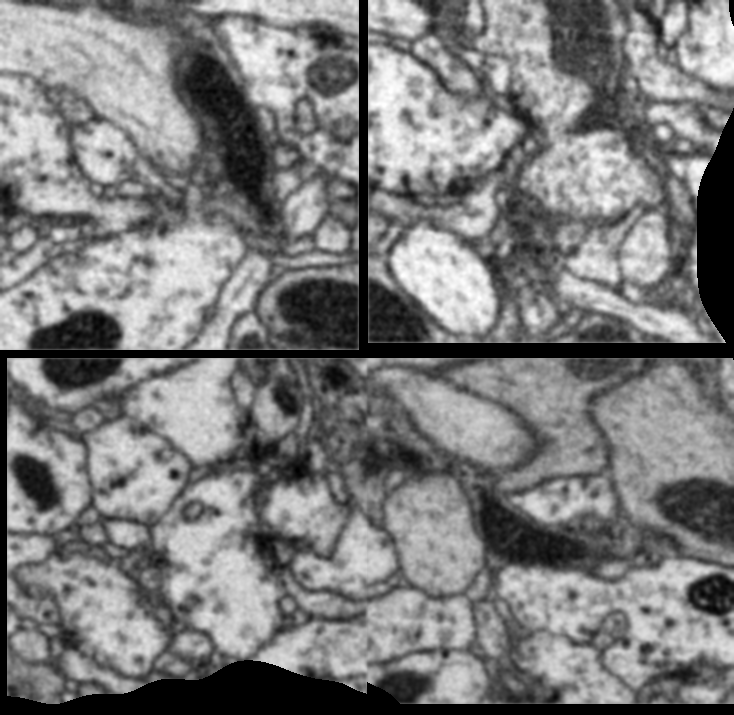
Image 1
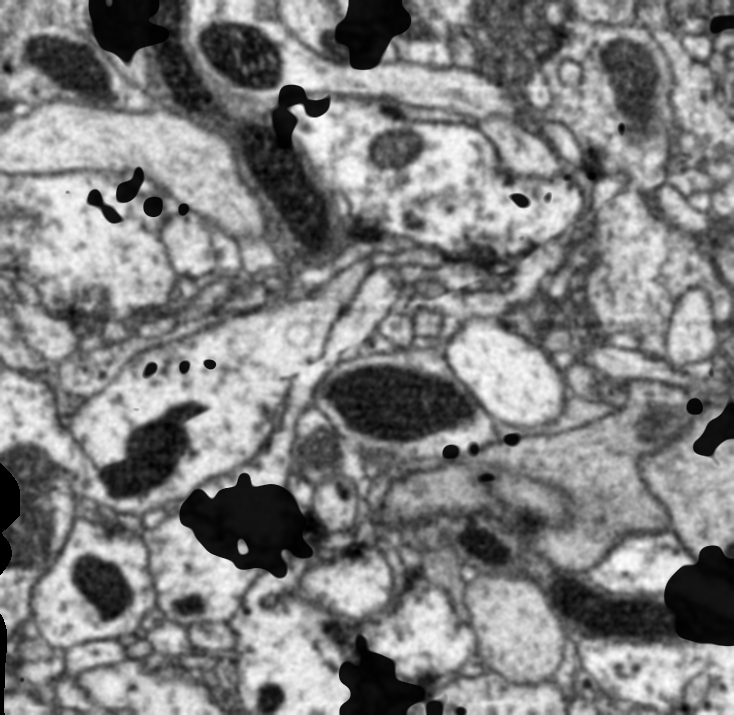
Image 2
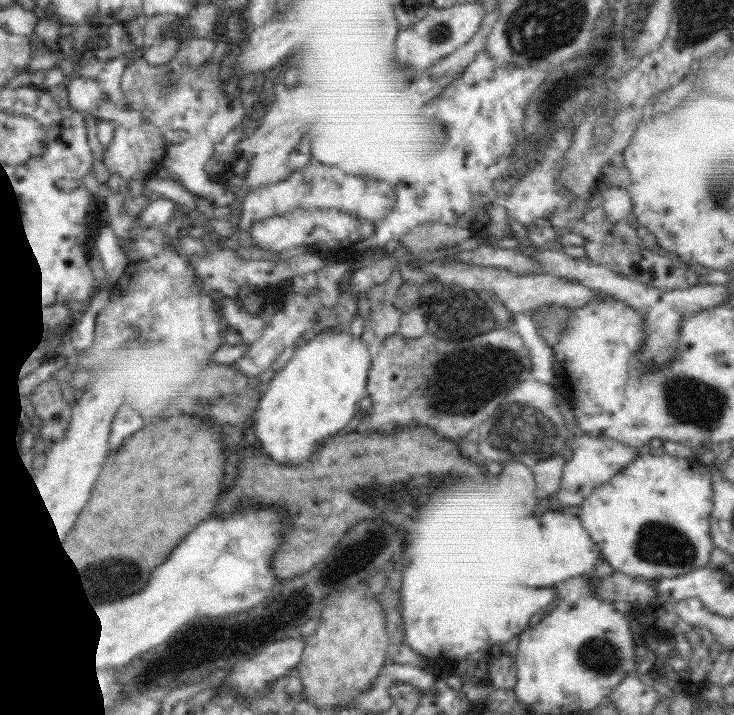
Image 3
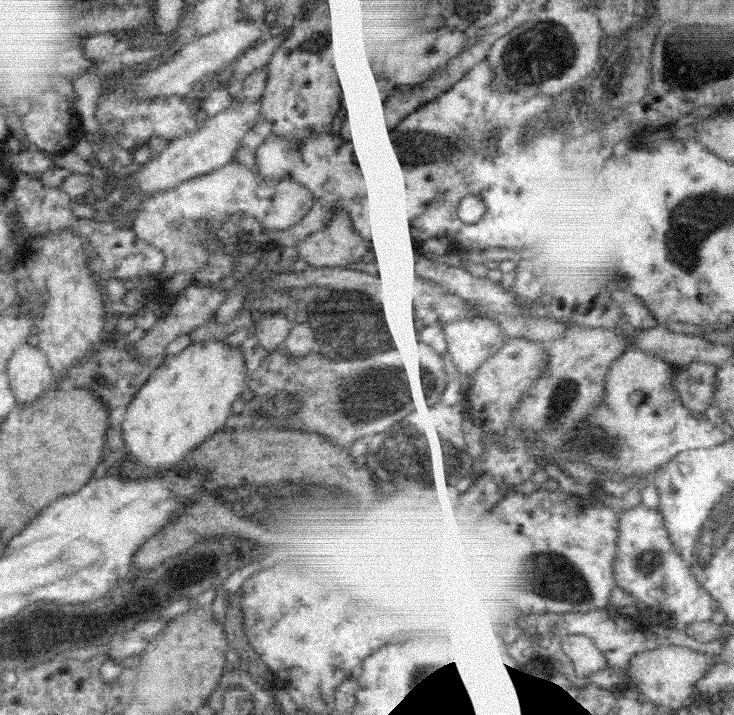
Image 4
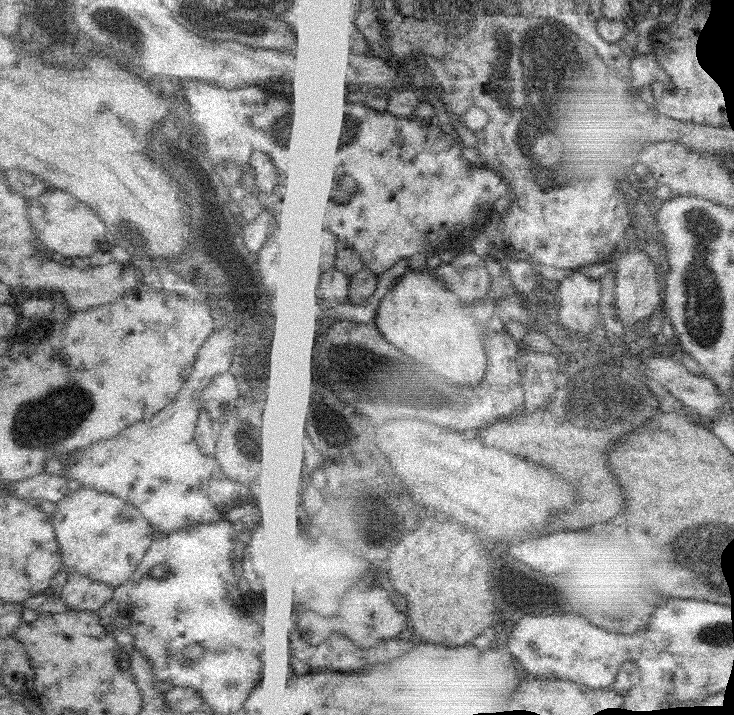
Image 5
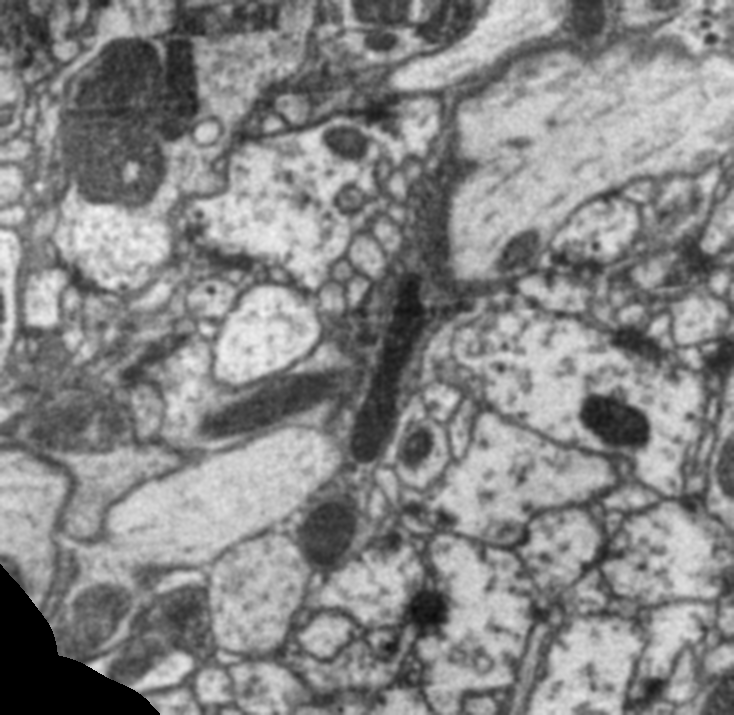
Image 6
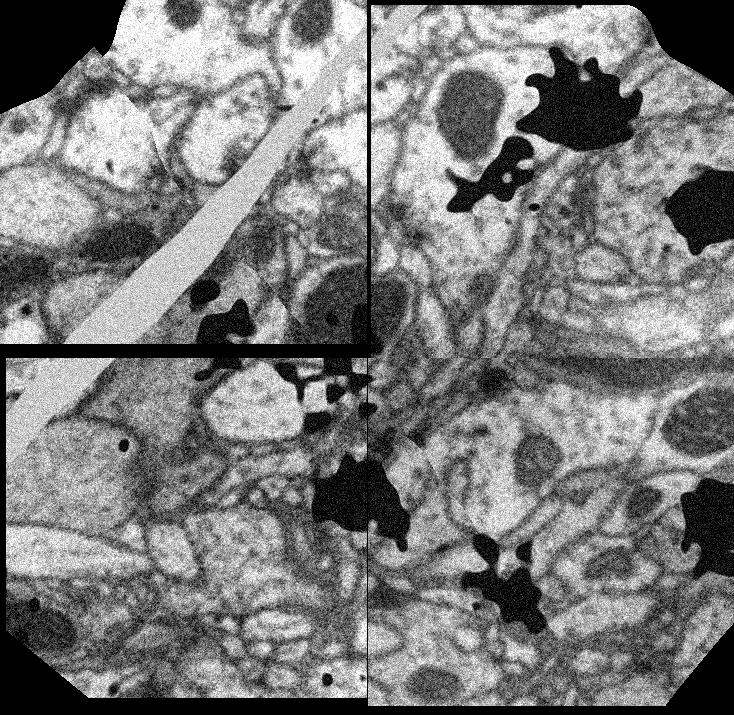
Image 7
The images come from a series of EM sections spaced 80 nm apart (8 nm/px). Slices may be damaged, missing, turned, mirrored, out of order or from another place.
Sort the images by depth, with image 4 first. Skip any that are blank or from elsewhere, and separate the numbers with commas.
4, 3, 7, 2, 1, 5, 6

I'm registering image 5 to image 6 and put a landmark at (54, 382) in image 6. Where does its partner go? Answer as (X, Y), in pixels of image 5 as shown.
(631, 358)

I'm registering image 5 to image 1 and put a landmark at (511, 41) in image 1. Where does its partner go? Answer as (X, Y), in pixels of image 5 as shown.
(489, 98)

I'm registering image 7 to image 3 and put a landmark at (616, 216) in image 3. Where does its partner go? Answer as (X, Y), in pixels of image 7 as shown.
(587, 261)

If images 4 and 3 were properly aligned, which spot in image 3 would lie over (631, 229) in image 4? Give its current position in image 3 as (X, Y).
(666, 185)

